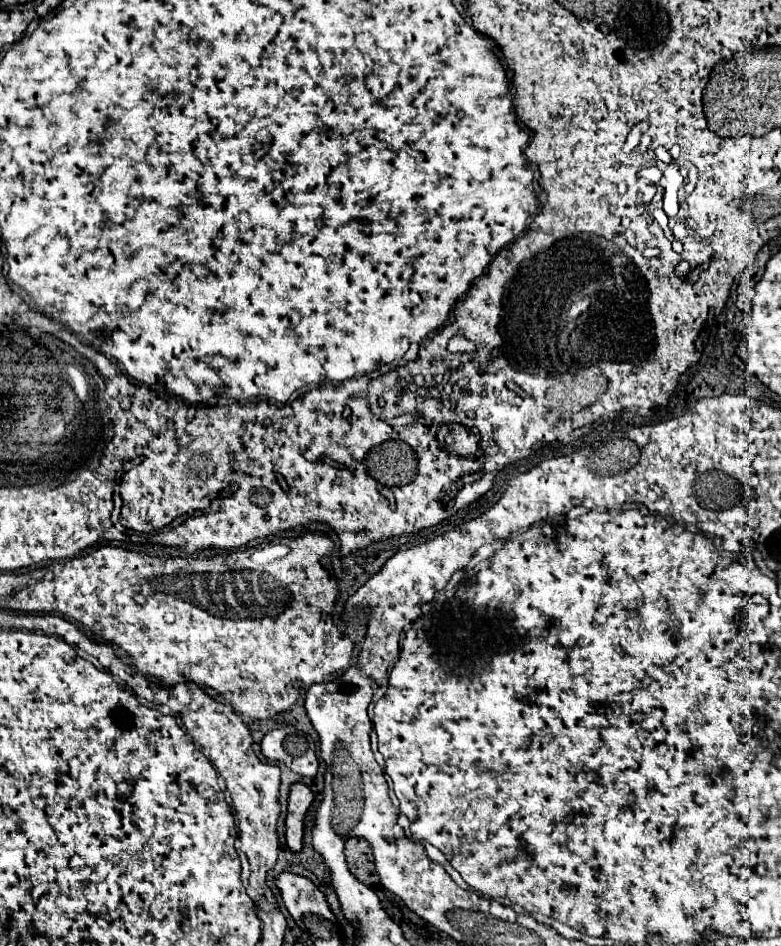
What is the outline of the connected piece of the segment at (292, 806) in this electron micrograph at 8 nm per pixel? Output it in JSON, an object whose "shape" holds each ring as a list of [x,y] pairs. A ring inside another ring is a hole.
{"shape":[[[297,782],[291,786],[289,790],[289,798],[287,798],[287,818],[285,818],[285,840],[287,846],[293,852],[299,852],[303,846],[303,838],[301,838],[301,828],[303,828],[303,818],[307,814],[307,808],[313,802],[313,792],[303,784]]]}

